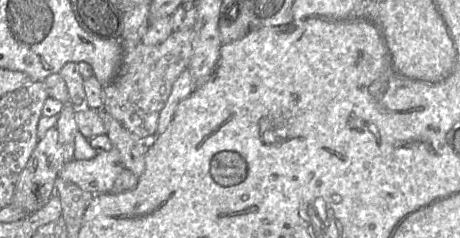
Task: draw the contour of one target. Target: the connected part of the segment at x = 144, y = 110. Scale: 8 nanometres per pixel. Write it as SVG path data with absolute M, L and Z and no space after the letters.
M193 31L172 32L162 43L138 43L133 49L123 51L120 67L111 83L103 87L102 109L143 141L156 136L158 118L179 75L187 69L192 57Z

